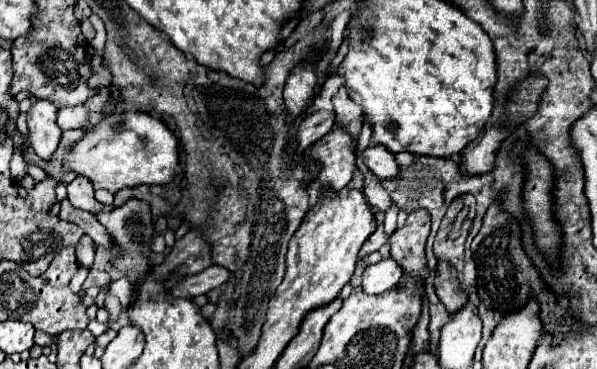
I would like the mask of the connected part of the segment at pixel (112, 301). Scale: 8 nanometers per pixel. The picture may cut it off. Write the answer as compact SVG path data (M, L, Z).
M107 296L107 298L105 298L105 308L107 308L107 312L109 312L109 322L117 322L119 314L123 312L119 300L117 300L115 296Z

